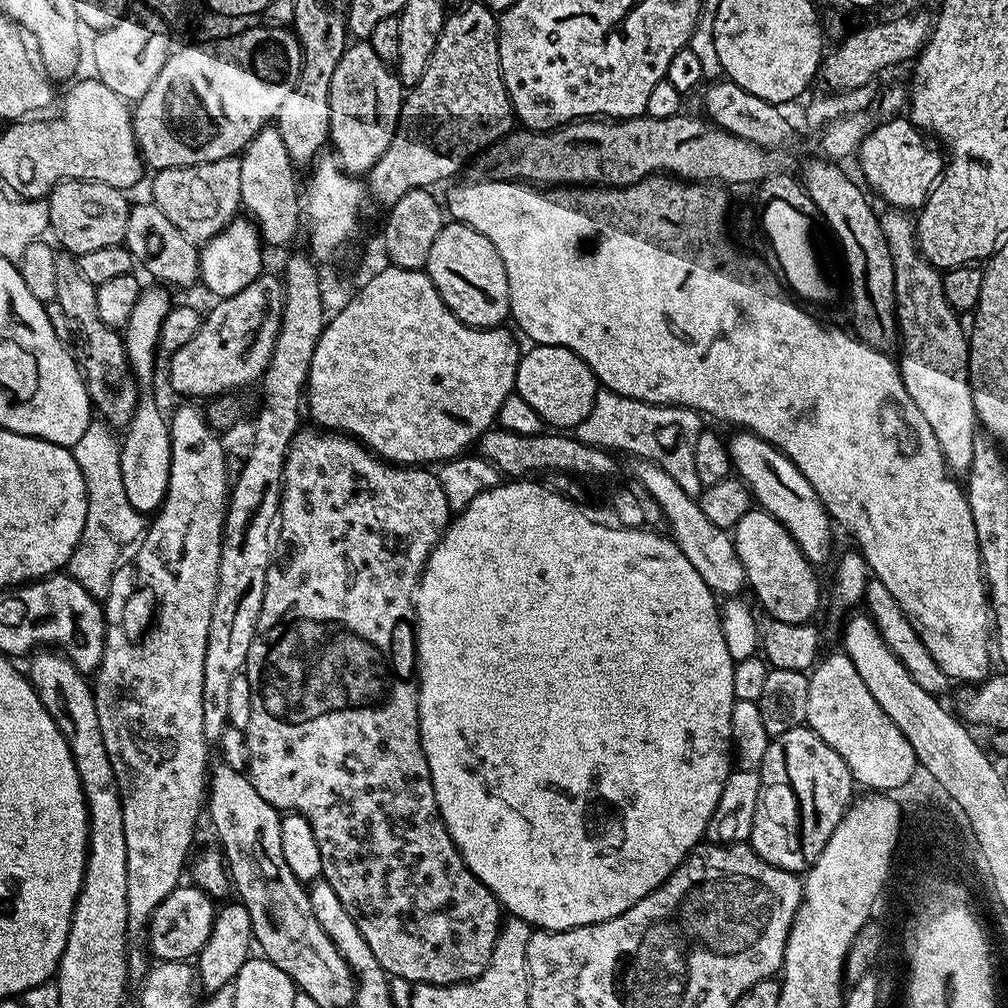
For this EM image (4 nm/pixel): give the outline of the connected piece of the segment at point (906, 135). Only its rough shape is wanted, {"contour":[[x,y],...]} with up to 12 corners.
{"contour":[[911,119],[860,141],[863,183],[919,210],[946,160]]}

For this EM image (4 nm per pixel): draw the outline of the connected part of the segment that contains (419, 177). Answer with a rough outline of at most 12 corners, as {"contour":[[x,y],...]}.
{"contour":[[497,13],[449,15],[366,174],[384,210],[514,128]]}

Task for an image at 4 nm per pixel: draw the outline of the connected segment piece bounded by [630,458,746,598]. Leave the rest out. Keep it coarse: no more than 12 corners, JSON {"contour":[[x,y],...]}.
{"contour":[[653,460],[631,479],[658,502],[671,539],[720,598],[746,588],[731,535]]}

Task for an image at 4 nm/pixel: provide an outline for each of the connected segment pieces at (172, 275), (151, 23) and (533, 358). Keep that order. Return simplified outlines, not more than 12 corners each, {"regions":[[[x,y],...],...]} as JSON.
{"regions":[[[156,204],[129,207],[124,239],[171,287],[197,283],[200,253]],[[150,8],[94,36],[97,79],[135,102],[174,51]],[[537,344],[520,357],[515,392],[545,425],[572,430],[598,381],[578,354]]]}

